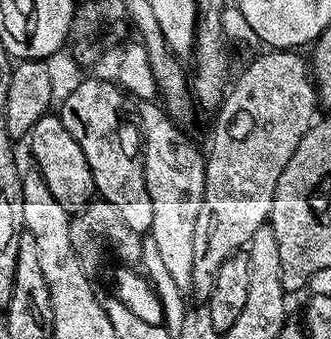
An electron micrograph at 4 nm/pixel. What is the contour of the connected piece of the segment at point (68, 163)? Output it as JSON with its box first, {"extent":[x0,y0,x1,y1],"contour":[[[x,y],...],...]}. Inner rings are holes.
{"extent":[29,115,96,214],"contour":[[[58,115],[42,116],[37,126],[33,126],[29,143],[31,143],[31,156],[35,159],[34,167],[45,178],[49,194],[53,194],[53,198],[57,198],[57,202],[61,202],[61,206],[66,208],[68,213],[74,214],[91,203],[96,195],[91,167],[81,146],[77,146],[77,138],[73,138],[73,134],[65,130]]]}

